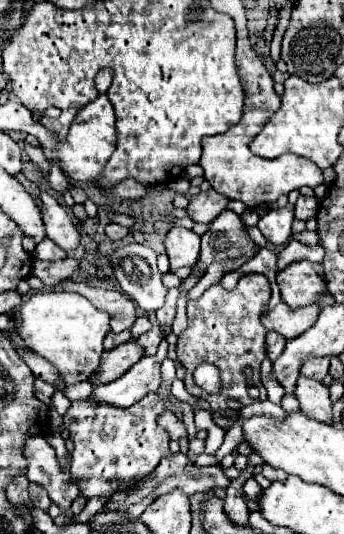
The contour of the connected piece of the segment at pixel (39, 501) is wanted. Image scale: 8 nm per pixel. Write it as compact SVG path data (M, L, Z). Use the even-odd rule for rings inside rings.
M31 483L31 485L29 485L29 493L31 493L33 507L37 507L37 509L43 509L43 511L47 511L47 509L49 509L49 505L51 505L51 499L49 499L49 495L45 493L45 489L41 489L41 485L35 485L35 483Z

